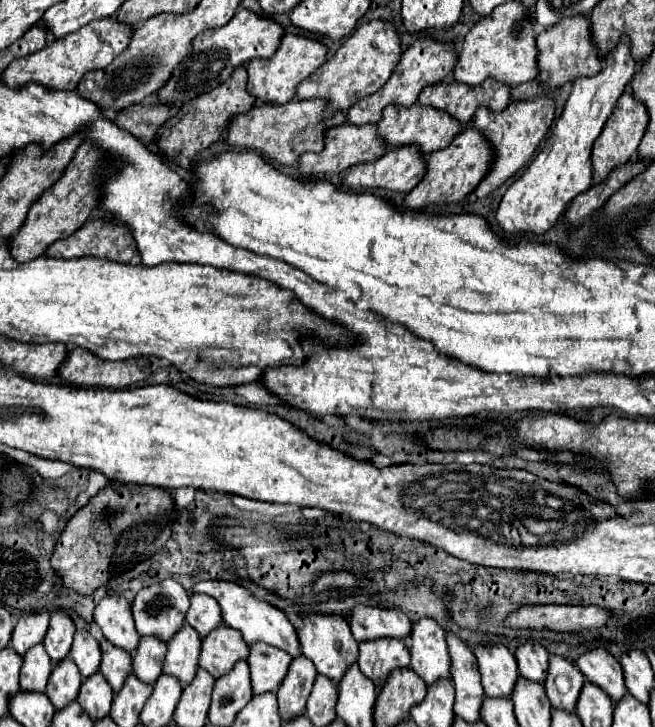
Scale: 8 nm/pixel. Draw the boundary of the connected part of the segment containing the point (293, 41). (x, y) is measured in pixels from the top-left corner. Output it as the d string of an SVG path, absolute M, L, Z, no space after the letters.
M287 34L281 40L279 50L271 58L255 58L247 64L249 72L249 82L247 90L263 102L273 102L273 104L287 104L295 98L295 88L309 78L321 64L327 60L327 46L319 40L305 38L305 36L295 36Z

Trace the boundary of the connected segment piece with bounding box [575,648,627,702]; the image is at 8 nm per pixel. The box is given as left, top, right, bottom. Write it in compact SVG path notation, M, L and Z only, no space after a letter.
M605 648L587 650L585 654L575 658L575 666L585 674L585 678L589 682L593 682L601 690L605 690L613 702L621 700L623 694L627 692L625 682L623 682L621 664Z

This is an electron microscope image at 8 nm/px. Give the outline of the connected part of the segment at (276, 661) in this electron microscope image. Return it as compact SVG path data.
M257 642L249 646L247 662L251 668L253 694L265 694L265 692L277 692L291 664L291 656L285 650L273 648L265 642Z

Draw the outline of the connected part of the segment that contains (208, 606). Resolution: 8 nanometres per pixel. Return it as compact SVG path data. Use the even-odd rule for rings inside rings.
M193 594L185 620L199 632L199 636L207 636L221 624L221 608L215 598L207 594Z

